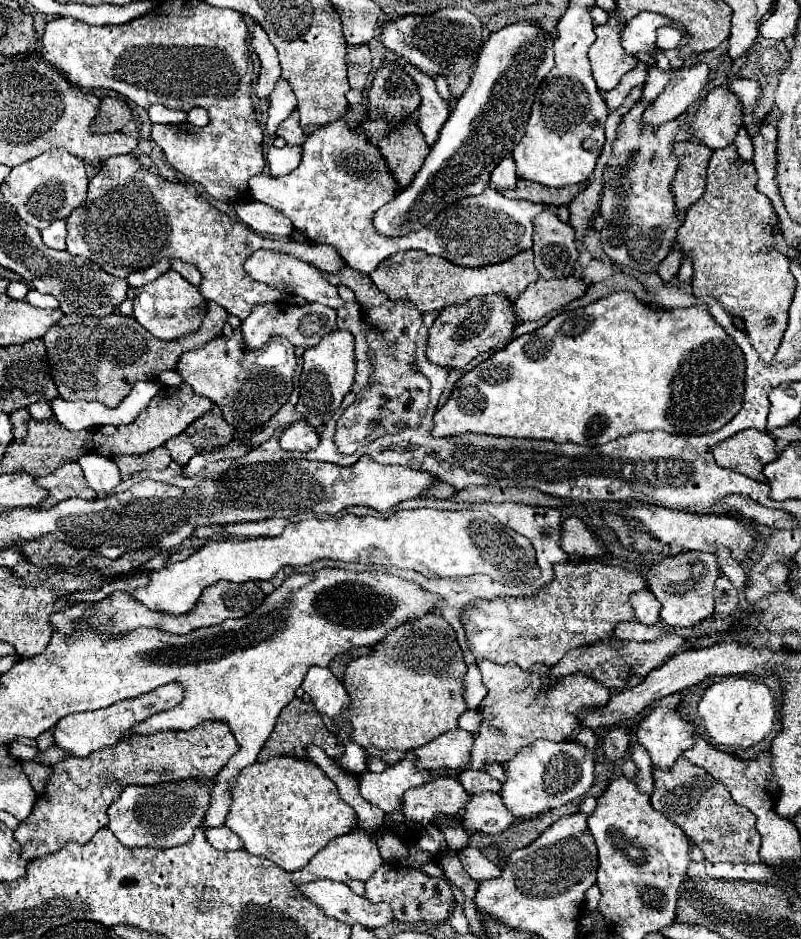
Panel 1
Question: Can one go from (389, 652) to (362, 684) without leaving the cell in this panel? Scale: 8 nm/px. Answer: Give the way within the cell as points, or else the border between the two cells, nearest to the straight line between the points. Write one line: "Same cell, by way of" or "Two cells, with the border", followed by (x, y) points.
Same cell, by way of (378, 669)

